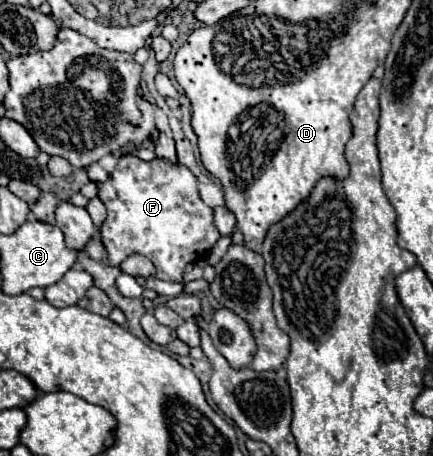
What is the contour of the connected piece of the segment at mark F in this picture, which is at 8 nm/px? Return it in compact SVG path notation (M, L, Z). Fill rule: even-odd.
M124 156L110 180L98 184L98 190L98 198L108 208L100 238L114 266L138 252L152 260L158 280L180 282L186 264L204 258L220 238L212 222L212 208L200 200L196 178L184 166L172 166L160 158L144 162L138 156Z

